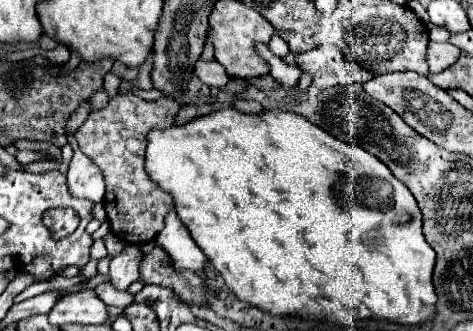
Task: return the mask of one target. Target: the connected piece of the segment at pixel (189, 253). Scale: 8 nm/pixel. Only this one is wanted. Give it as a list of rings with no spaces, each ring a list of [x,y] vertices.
[[[174,209],[168,211],[168,217],[164,219],[164,229],[158,235],[158,245],[172,257],[174,267],[178,269],[190,269],[190,271],[202,271],[206,257],[204,253],[194,245],[194,239],[190,237],[188,229],[180,221]]]

